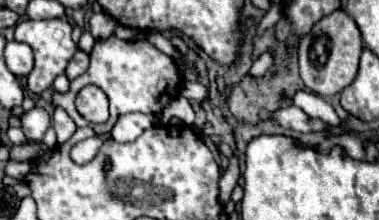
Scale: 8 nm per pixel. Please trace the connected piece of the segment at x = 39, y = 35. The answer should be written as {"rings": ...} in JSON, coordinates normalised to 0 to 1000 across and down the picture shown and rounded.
{"rings":[[[158,77],[158,86],[127,86],[127,95],[84,95],[69,86],[42,114],[42,186],[63,186],[84,214],[90,232],[90,314],[74,341],[74,414],[106,432],[111,414],[137,395],[137,368],[169,332],[179,277],[201,241],[201,195],[190,186],[190,114]]]}

